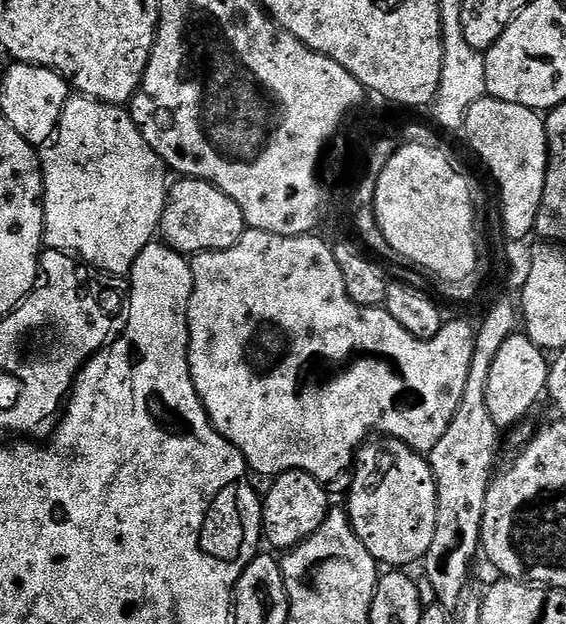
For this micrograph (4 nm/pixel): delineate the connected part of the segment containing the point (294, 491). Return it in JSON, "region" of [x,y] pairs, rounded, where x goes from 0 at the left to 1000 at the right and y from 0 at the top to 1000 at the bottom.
{"region":[[[512,753],[491,761],[486,772],[463,793],[465,808],[465,862],[486,885],[519,881],[541,862],[553,859],[567,840],[574,840],[578,822],[588,814],[588,804],[578,800],[580,780],[546,763],[537,753]]]}

